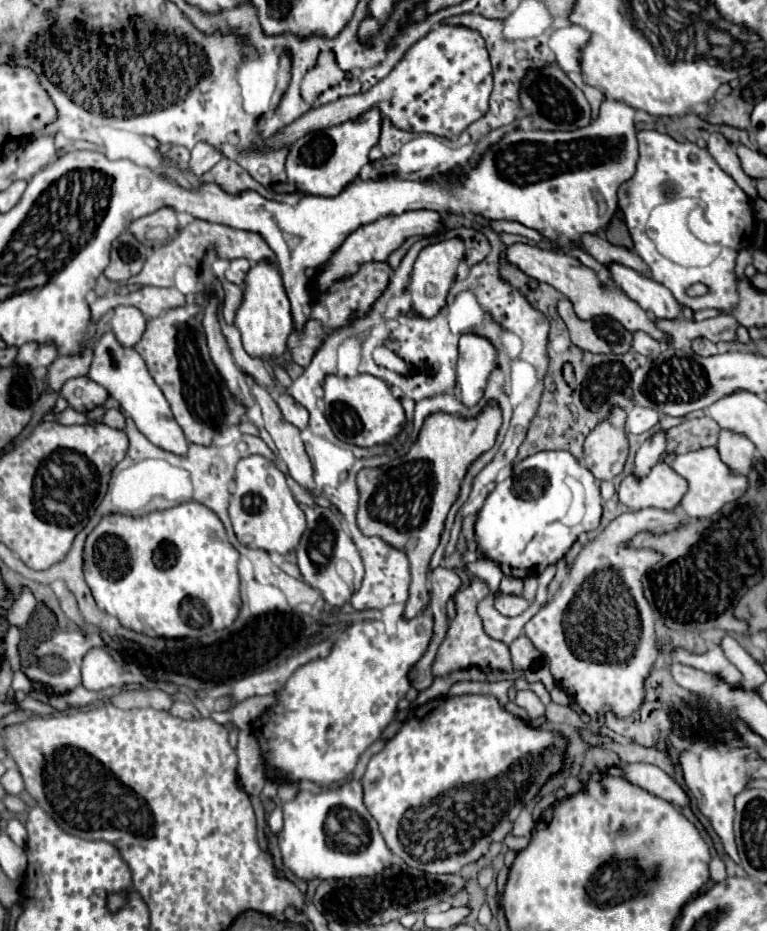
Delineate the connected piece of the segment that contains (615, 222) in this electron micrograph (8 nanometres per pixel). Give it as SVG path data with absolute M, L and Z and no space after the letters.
M620 209L614 213L610 223L604 227L604 233L606 233L606 239L612 241L614 245L620 245L626 249L632 247L632 239L630 239L630 233L628 233L628 227L624 223L624 215Z

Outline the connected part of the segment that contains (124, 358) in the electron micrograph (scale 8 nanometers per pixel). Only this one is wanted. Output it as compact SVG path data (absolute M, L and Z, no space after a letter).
M112 331L104 333L104 337L100 337L100 341L96 343L94 359L92 359L92 367L88 371L88 377L92 377L96 383L100 383L122 405L122 411L134 419L136 427L154 445L160 445L162 449L178 453L178 455L186 453L188 441L186 441L180 425L176 423L176 419L170 411L170 405L164 399L160 387L154 383L152 375L148 373L144 359L136 353L136 349L124 347Z

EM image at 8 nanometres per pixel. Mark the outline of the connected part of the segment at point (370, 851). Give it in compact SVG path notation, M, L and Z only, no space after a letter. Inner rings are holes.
M354 779L344 783L344 785L340 785L338 789L324 789L318 795L312 795L308 791L300 791L300 795L294 801L284 803L282 809L284 809L284 829L278 835L278 843L280 843L280 851L282 851L282 861L284 861L284 865L290 871L294 871L304 881L310 881L314 877L318 877L318 879L376 877L386 867L390 867L392 861L394 861L392 851L388 849L384 837L378 831L378 823L374 821L374 817L368 813L366 805L364 805L362 785L358 781L354 781ZM338 805L354 809L368 823L368 831L372 833L372 839L370 839L370 845L362 847L358 853L342 853L342 851L336 851L336 849L328 847L328 843L326 843L324 821L326 821L328 811L332 807L338 807Z

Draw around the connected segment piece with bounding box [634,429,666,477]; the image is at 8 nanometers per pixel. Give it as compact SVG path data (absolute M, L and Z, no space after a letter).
M658 429L642 443L634 461L634 473L638 477L644 477L644 473L648 473L648 469L652 469L656 461L660 461L660 455L664 451L666 451L666 429Z

